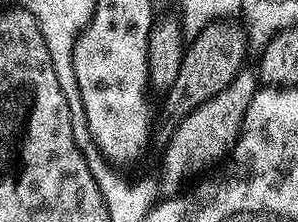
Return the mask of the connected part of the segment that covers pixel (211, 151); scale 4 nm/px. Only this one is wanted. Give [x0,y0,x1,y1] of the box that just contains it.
[163,66,259,184]

